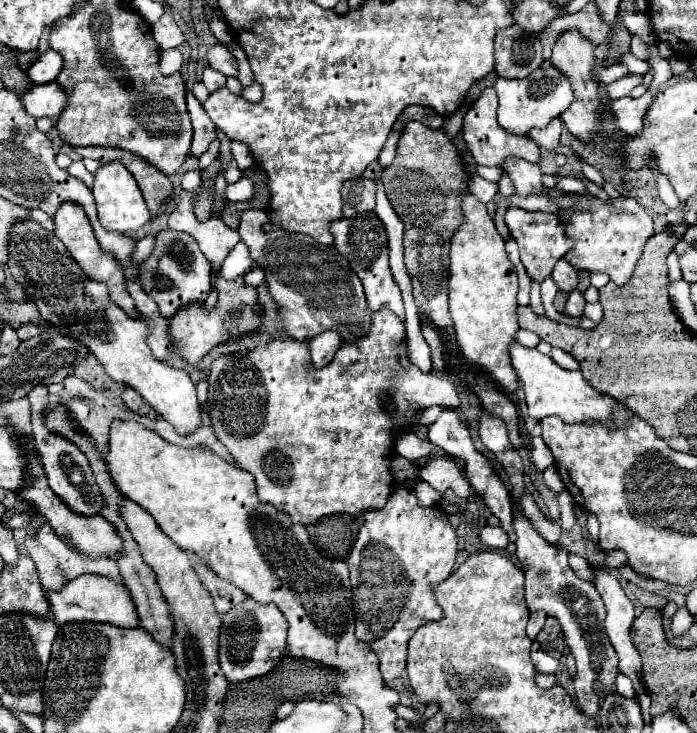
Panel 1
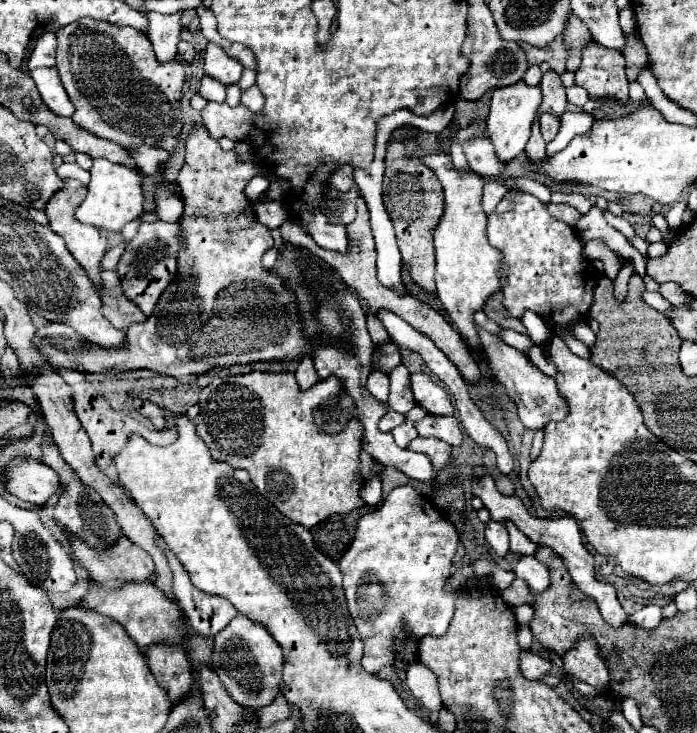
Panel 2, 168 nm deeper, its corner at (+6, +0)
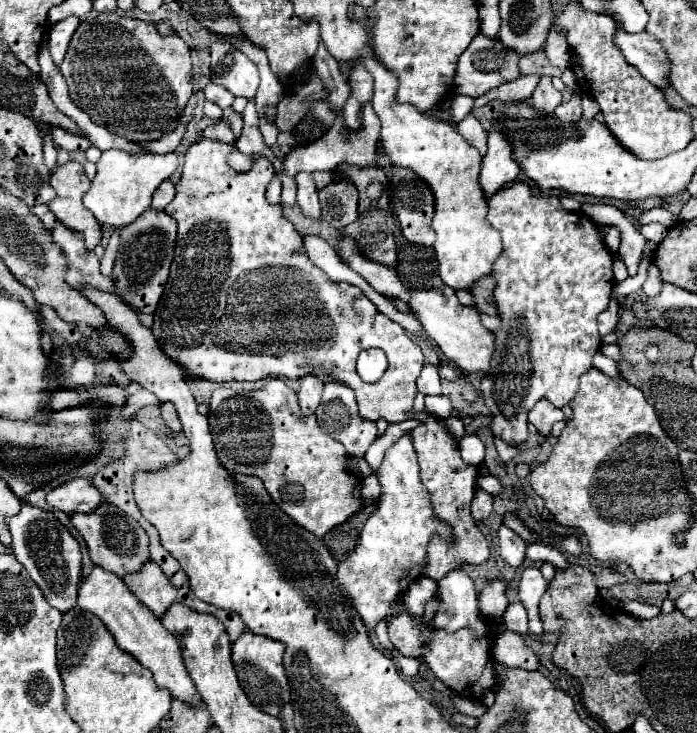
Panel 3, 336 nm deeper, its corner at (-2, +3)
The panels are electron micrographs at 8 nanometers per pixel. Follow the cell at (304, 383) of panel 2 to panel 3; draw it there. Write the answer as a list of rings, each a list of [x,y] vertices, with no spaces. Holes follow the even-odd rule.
[[[305,374],[301,380],[301,390],[299,390],[299,406],[303,414],[313,414],[315,408],[319,406],[321,392],[323,392],[323,382],[315,374]]]

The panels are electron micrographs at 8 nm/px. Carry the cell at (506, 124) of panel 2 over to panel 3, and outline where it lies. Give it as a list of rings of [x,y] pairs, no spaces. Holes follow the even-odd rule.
[[[497,122],[489,130],[489,150],[483,156],[481,166],[481,186],[487,196],[493,196],[497,190],[503,188],[503,184],[513,182],[519,174],[517,160],[513,158],[513,144],[505,136],[505,128],[501,122]]]

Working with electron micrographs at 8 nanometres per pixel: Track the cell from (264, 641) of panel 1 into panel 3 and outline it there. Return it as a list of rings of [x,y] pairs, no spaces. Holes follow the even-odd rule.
[[[245,630],[231,646],[231,658],[233,658],[235,672],[237,672],[237,678],[239,678],[243,692],[247,694],[247,698],[251,698],[251,702],[259,710],[263,710],[271,716],[277,716],[281,706],[289,702],[289,682],[285,676],[283,654],[285,654],[283,642],[253,634],[249,630]]]

